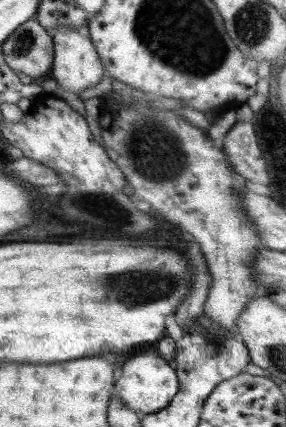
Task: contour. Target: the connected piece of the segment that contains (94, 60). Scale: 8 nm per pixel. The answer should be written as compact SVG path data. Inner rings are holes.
M61 26L53 35L54 60L50 76L55 80L59 89L80 93L98 85L104 77L104 67L85 30Z

